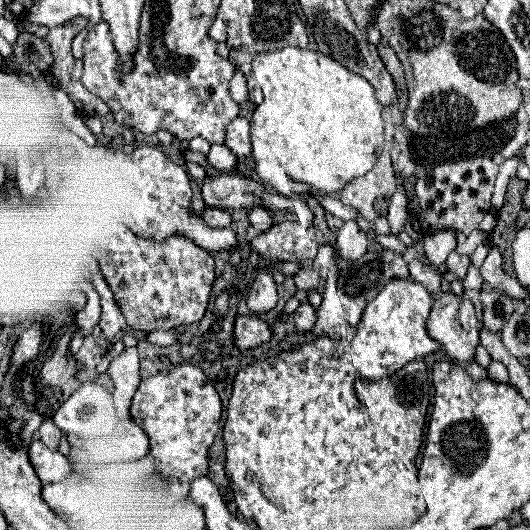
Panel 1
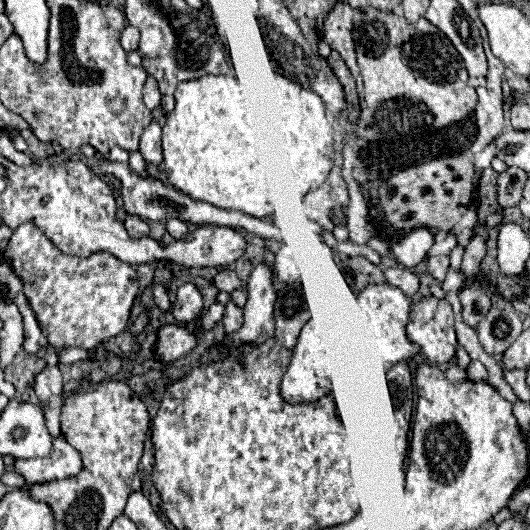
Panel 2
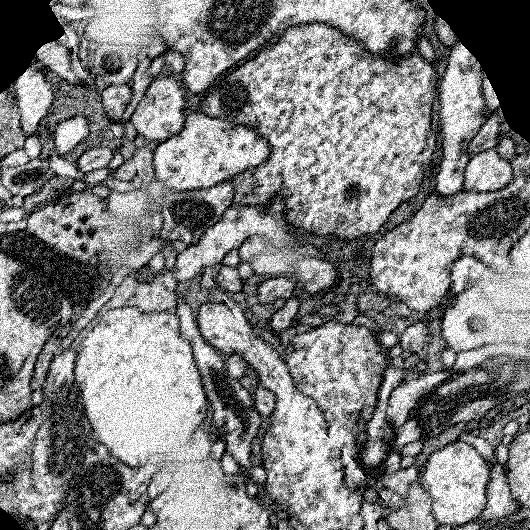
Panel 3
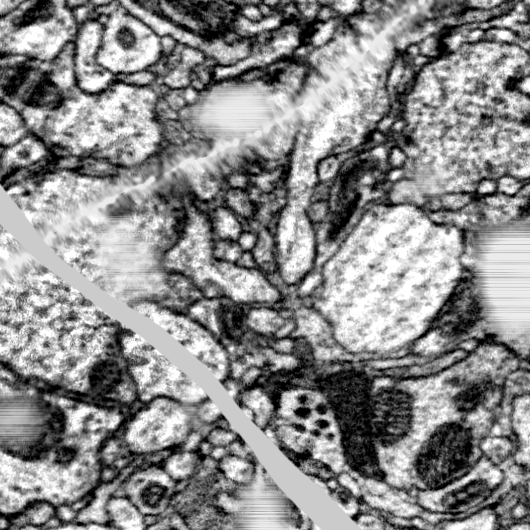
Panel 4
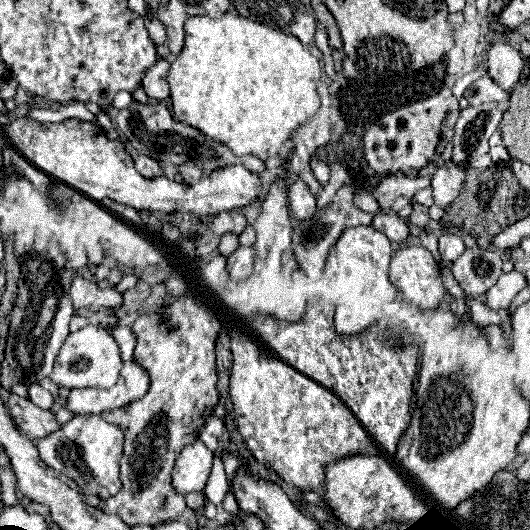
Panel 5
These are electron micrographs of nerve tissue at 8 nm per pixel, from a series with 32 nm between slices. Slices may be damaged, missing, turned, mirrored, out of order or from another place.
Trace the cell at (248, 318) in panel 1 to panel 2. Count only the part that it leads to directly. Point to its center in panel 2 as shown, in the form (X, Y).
(175, 341)

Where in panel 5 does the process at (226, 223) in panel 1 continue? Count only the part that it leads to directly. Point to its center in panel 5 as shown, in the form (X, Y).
(148, 168)

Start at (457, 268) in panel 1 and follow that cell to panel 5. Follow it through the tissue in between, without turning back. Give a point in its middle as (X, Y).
(421, 216)

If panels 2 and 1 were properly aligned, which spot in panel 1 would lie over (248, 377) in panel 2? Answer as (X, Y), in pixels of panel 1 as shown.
(321, 374)

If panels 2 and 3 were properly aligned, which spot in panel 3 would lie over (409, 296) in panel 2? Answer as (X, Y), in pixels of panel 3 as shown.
(153, 153)

